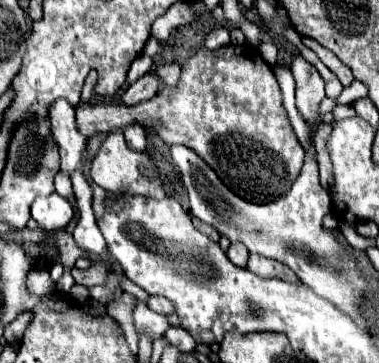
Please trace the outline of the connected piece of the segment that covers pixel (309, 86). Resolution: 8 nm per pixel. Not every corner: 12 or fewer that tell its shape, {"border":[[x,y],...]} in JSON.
{"border":[[301,54],[291,58],[297,110],[315,130],[325,82]]}

